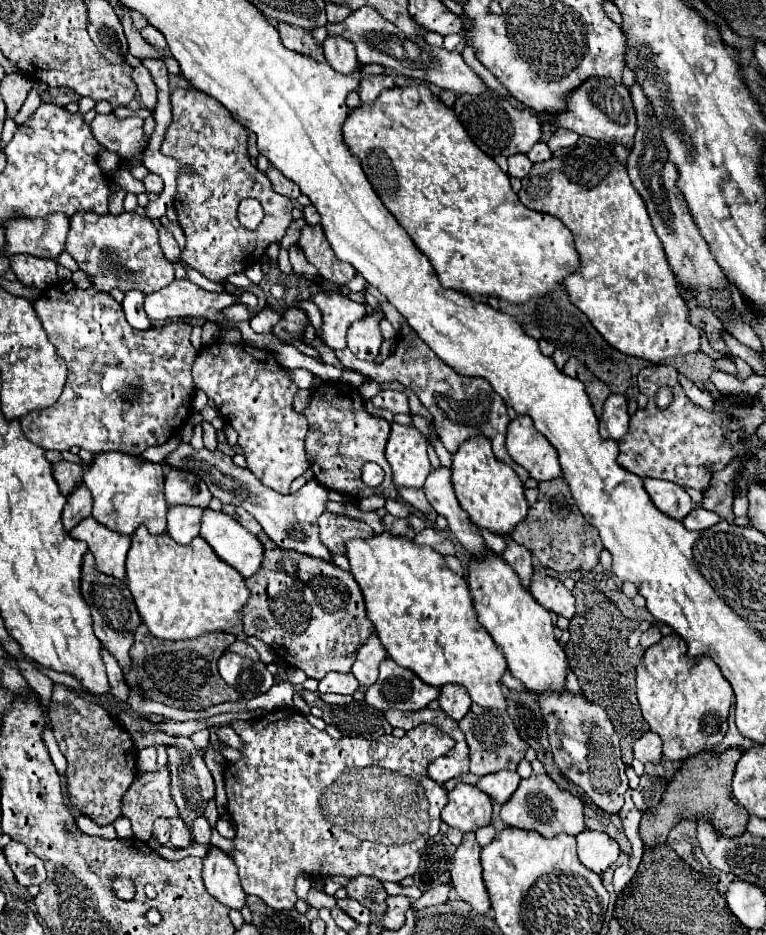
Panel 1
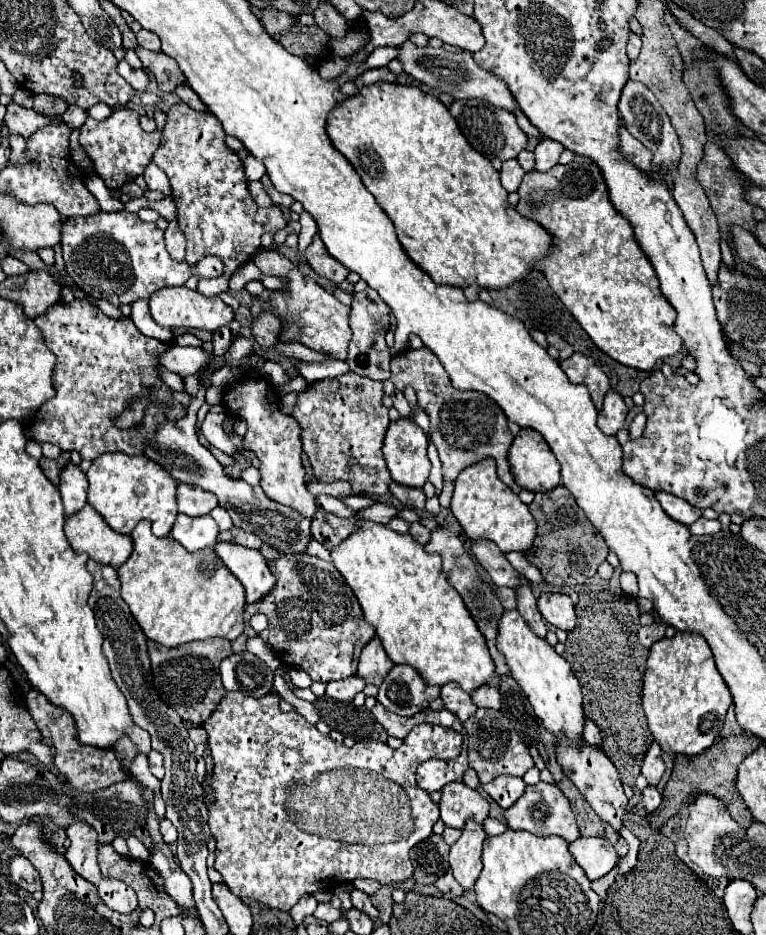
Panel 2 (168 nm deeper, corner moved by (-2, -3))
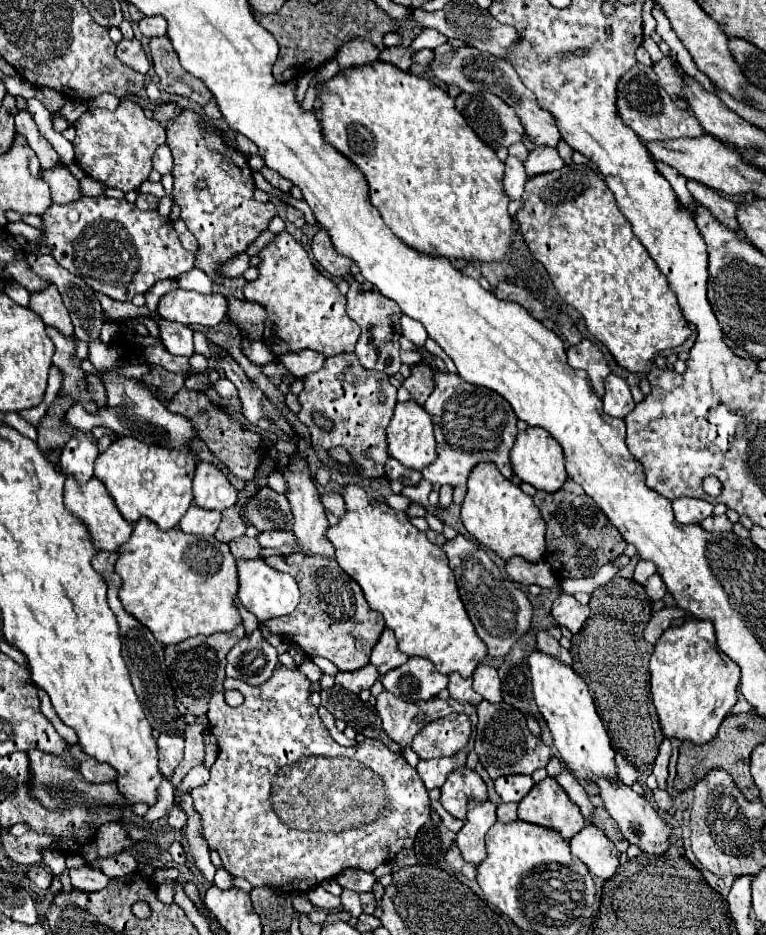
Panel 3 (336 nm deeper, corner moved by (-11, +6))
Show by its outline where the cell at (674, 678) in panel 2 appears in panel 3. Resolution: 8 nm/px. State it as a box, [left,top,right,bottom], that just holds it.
[649,617,741,745]

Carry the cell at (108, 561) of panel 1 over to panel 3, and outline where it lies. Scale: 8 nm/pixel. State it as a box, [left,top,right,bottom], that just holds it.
[65,477,133,553]

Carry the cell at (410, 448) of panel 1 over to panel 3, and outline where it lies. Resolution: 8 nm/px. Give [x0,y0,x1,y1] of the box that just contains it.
[387,401,437,471]

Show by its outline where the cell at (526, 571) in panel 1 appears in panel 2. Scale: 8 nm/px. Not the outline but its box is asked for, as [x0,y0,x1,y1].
[516,576,546,638]

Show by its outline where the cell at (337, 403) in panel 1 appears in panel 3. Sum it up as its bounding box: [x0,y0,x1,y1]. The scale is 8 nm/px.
[299,353,397,479]

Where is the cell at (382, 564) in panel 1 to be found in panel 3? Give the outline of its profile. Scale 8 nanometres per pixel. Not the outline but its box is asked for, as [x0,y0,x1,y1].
[327,485,501,703]

